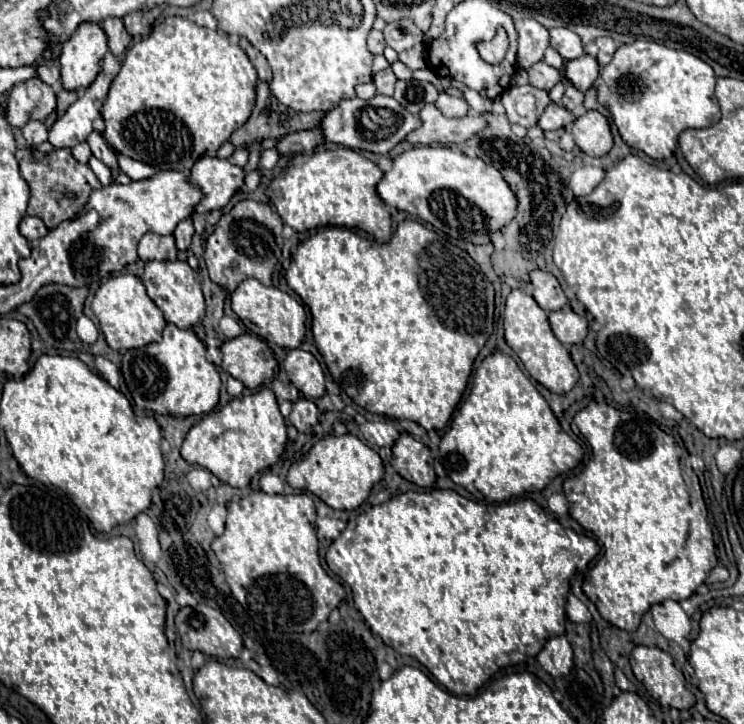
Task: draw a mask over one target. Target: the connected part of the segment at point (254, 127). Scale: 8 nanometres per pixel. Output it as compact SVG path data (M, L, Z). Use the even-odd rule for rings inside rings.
M266 83L256 85L256 107L252 117L232 133L230 143L236 149L252 149L254 141L262 139L278 139L294 131L312 129L318 125L322 113L298 113L286 105L282 105L268 89Z

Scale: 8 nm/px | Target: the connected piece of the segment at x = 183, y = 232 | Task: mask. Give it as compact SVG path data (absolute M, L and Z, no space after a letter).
M190 219L180 221L180 223L176 225L176 229L174 229L172 235L174 235L174 239L176 239L176 247L178 247L180 251L186 251L186 249L190 247L190 239L192 239L192 235L194 235L192 221L190 221Z

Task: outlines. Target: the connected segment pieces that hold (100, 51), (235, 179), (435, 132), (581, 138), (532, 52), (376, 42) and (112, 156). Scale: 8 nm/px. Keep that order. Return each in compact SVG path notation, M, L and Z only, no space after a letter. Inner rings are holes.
M82 23L74 35L64 43L62 47L62 53L60 53L60 81L64 85L66 91L84 91L94 79L96 75L102 71L102 61L104 61L104 55L108 51L108 45L106 45L106 35L102 31L100 25L94 25L94 23Z
M202 157L194 163L188 181L198 187L204 197L196 205L196 213L208 213L214 209L222 209L230 197L242 187L244 171L242 167L232 165L228 159L218 157Z
M426 105L418 117L422 117L422 125L406 135L406 141L412 145L452 145L470 139L478 133L486 121L484 117L462 117L448 119L434 105Z
M586 111L572 125L574 143L590 157L602 157L612 147L610 125L598 111Z
M534 19L522 21L518 27L518 63L524 69L530 69L530 65L542 61L544 49L550 45L548 29L542 27Z
M370 31L370 35L368 35L368 39L366 39L366 45L368 45L368 49L370 49L370 53L372 55L380 55L382 51L384 51L384 35L382 35L382 31Z
M92 131L86 141L88 141L88 145L90 145L90 149L92 149L92 153L94 153L96 159L100 159L100 161L102 161L106 167L110 167L112 171L118 169L116 151L104 141L104 137L102 137L98 131Z

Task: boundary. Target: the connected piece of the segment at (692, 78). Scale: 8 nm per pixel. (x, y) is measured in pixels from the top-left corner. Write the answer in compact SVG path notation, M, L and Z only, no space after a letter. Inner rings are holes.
M640 39L618 47L612 61L602 67L596 97L598 103L610 111L628 147L644 151L652 159L668 159L684 129L710 127L720 119L714 85L716 75L702 59Z

